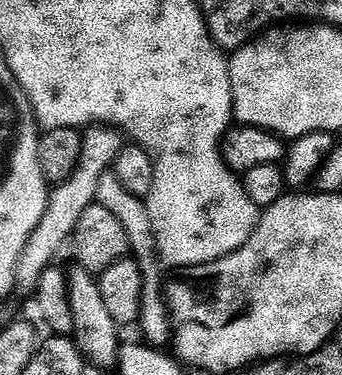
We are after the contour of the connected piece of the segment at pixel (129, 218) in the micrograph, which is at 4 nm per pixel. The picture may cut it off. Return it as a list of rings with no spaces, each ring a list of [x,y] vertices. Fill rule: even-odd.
[[[108,171],[99,180],[96,203],[112,213],[117,221],[123,225],[125,234],[127,234],[130,255],[139,266],[139,272],[142,275],[142,297],[137,326],[138,329],[141,328],[142,339],[150,347],[166,347],[165,344],[172,341],[172,316],[169,313],[168,300],[165,297],[165,277],[163,278],[161,270],[163,266],[157,253],[157,239],[151,230],[150,215],[147,214],[144,201],[140,197],[128,194],[112,171]]]

